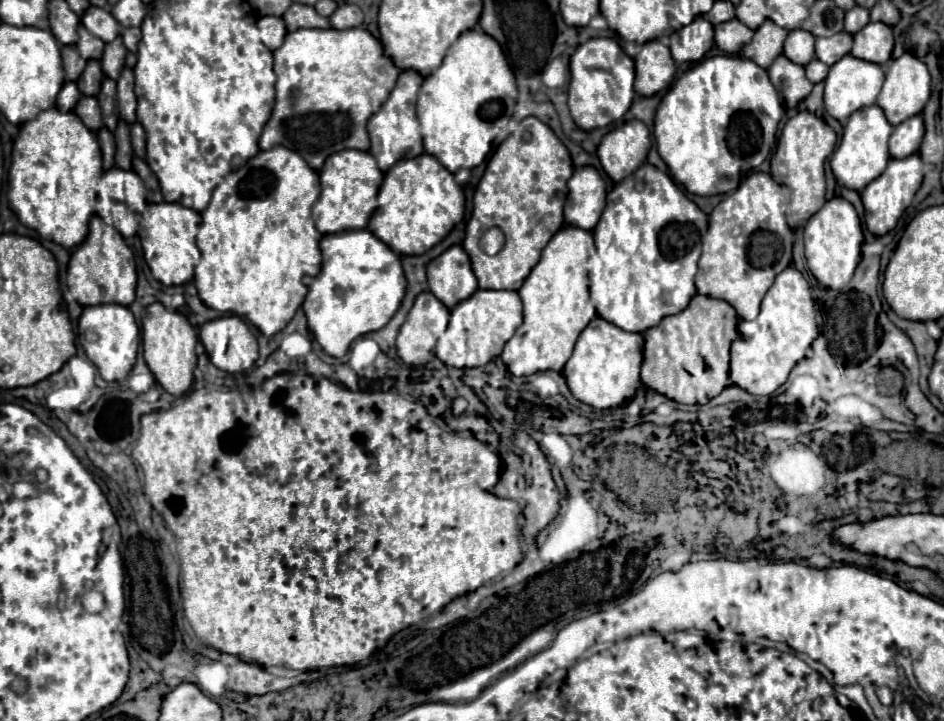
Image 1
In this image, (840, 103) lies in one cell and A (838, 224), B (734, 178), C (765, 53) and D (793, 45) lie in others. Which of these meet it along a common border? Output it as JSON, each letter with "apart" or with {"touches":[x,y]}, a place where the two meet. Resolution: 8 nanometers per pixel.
{"A":"apart","B":"apart","C":"apart","D":"apart"}

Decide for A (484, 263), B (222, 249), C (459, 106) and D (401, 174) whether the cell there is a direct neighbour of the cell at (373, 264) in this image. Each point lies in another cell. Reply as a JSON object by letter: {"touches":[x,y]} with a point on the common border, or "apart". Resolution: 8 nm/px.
{"A":"apart","B":{"touches":[313,276]},"C":"apart","D":{"touches":[382,241]}}

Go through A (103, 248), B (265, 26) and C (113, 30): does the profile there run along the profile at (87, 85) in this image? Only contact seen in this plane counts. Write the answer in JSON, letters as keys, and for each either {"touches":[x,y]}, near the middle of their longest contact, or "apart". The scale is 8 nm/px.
{"A":"apart","B":"apart","C":"apart"}

